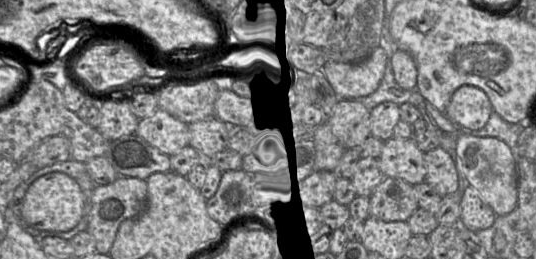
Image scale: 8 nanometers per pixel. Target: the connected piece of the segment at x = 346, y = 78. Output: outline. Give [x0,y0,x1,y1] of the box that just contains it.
[322,45,387,100]

